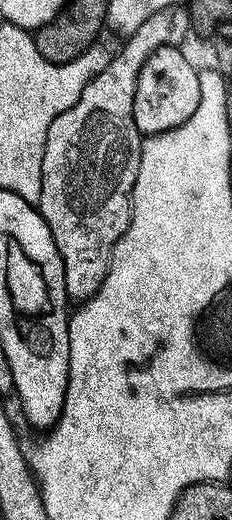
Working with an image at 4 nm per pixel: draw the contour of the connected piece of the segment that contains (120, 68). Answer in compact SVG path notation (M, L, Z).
M116 51L105 66L105 70L98 72L85 86L85 90L81 90L81 98L77 98L77 102L73 106L69 106L69 110L65 110L65 114L57 114L57 118L53 118L53 126L49 126L49 134L45 138L45 158L41 162L41 198L37 207L49 226L49 234L53 234L53 242L57 242L57 254L61 254L61 262L65 266L67 294L75 302L89 299L101 286L101 282L105 282L105 274L109 274L113 246L117 246L121 234L125 234L125 230L131 221L133 186L137 182L137 170L141 166L144 141L144 137L137 130L137 122L133 118L133 98L135 97L137 78L141 74L141 66L145 66L147 57L146 51L119 53Z

